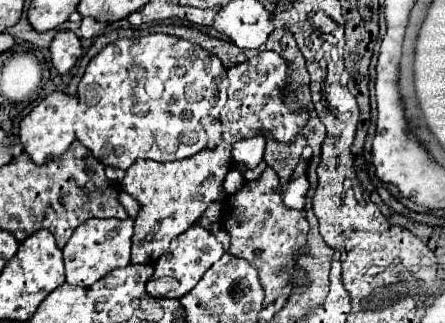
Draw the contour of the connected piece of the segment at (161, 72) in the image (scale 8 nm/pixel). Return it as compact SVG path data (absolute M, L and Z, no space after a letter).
M146 35L138 43L120 39L106 45L90 59L80 85L78 101L82 113L76 117L76 139L88 147L98 161L128 169L138 157L154 161L176 161L192 157L204 147L220 141L218 113L226 103L226 67L202 47L172 35Z

